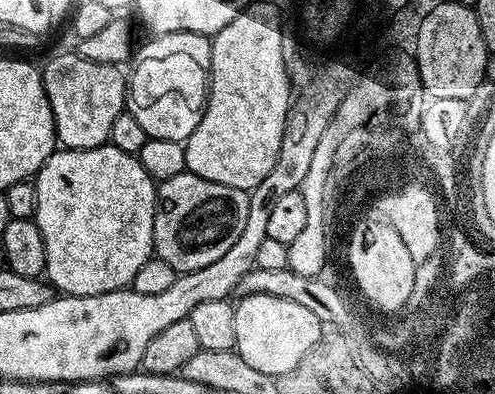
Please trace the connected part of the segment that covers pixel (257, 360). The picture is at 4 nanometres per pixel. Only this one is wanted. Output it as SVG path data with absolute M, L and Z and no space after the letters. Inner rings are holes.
M254 294L248 298L240 297L238 301L234 303L237 324L235 350L249 368L257 368L257 372L272 376L288 374L301 364L313 347L320 345L321 319L313 316L309 308L301 308L301 304L293 304L293 300L272 294Z

